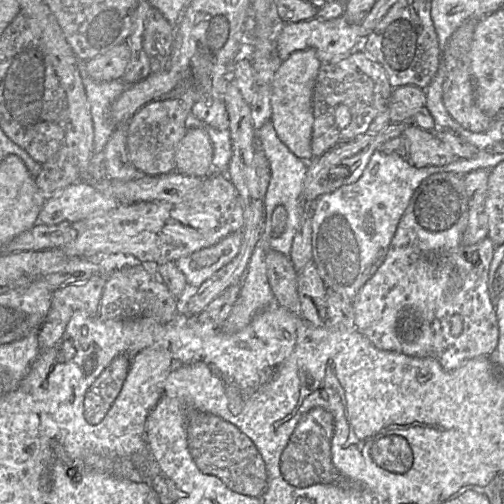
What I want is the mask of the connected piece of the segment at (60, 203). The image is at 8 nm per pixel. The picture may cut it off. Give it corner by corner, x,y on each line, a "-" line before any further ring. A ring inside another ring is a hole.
79,181
45,201
36,224
57,225
63,221
74,223
118,206
115,199
104,196
89,183

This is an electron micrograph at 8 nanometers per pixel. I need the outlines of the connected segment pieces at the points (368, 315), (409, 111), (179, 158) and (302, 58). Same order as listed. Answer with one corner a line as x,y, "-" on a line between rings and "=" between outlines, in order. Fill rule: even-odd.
439,172
421,183
398,223
385,260
352,302
356,329
376,348
411,357
432,357
439,361
445,371
455,370
476,357
491,356
499,336
496,311
488,289
490,264
496,246
488,236
474,245
462,243
468,224
464,175
-
454,316
462,320
462,330
457,336
450,331
=
414,85
394,88
389,101
389,117
393,124
409,121
426,106
426,92
=
199,128
187,129
175,152
175,171
203,178
212,171
213,146
208,133
=
313,49
295,51
281,62
270,84
271,122
277,136
295,156
306,163
312,160
312,96
320,64

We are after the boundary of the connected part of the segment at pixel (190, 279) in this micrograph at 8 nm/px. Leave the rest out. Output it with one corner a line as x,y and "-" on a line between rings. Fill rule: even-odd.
240,230
215,245
178,259
176,265
186,278
186,296
193,295
206,280
230,263
237,256
242,241
243,233

